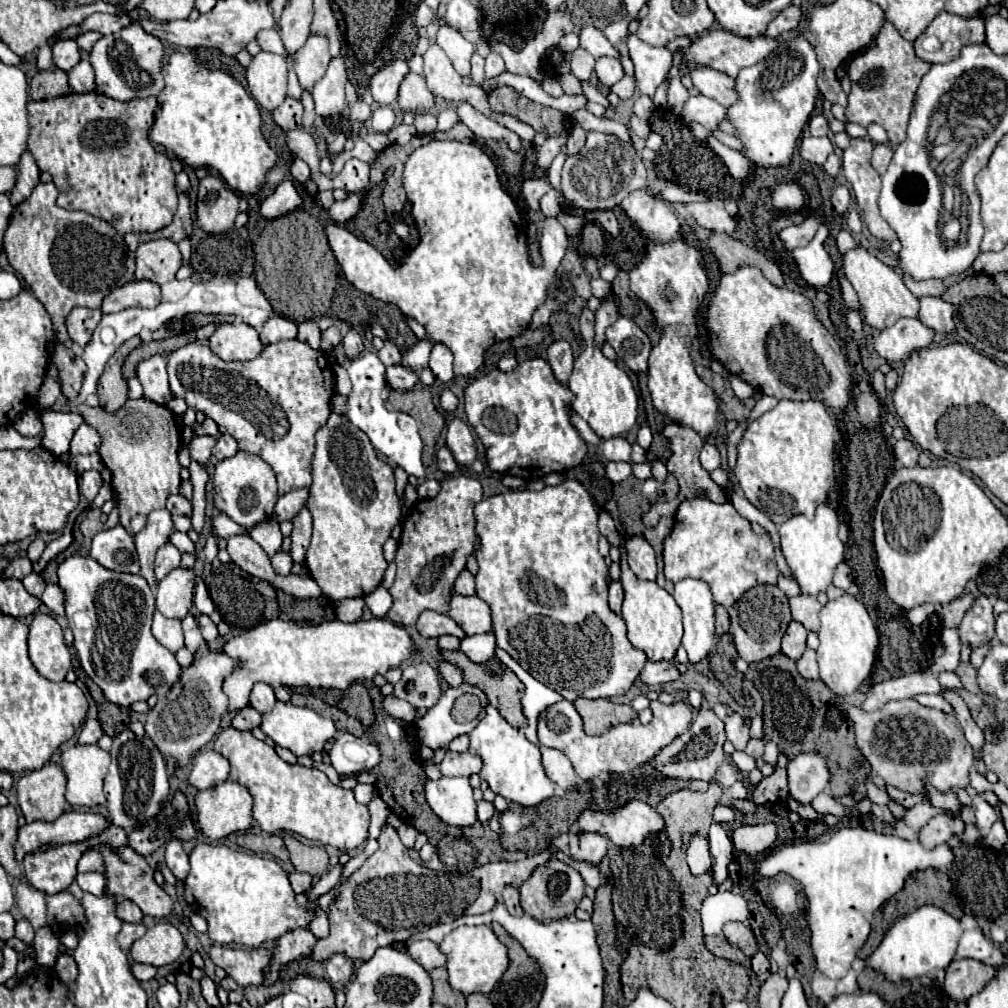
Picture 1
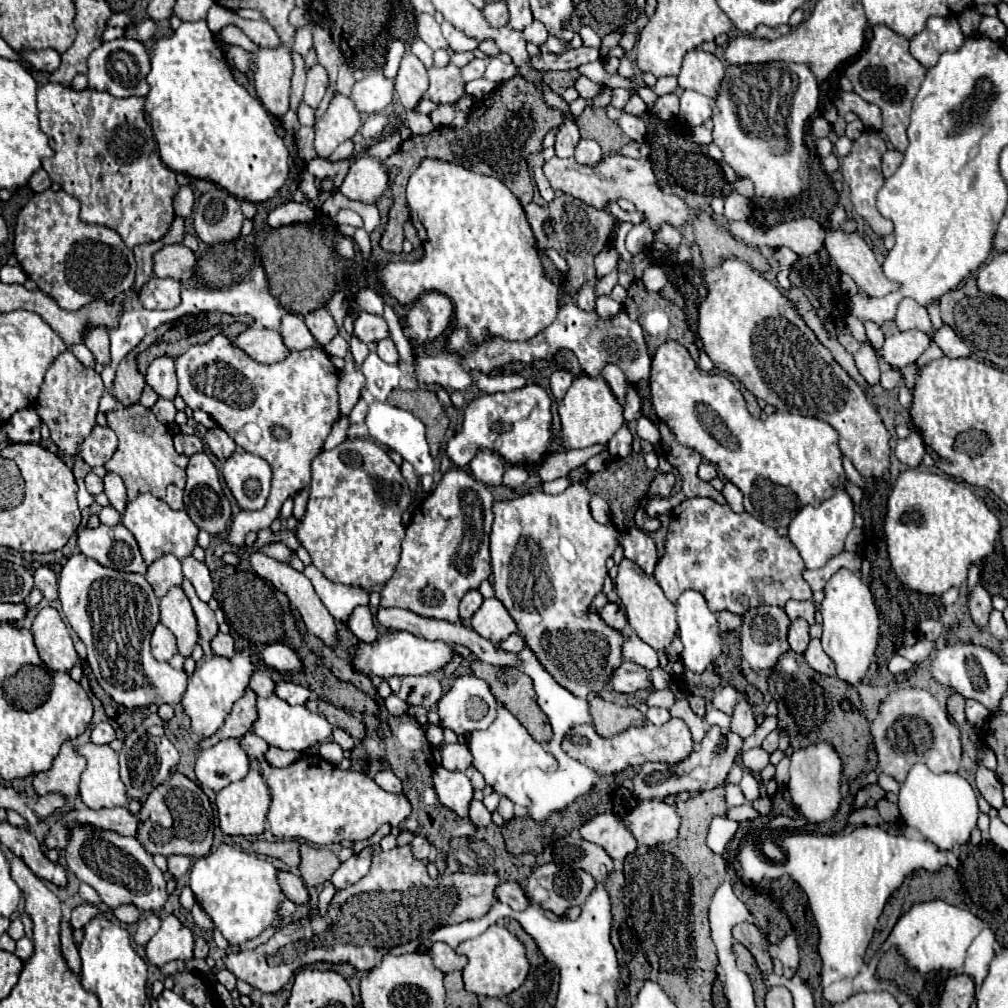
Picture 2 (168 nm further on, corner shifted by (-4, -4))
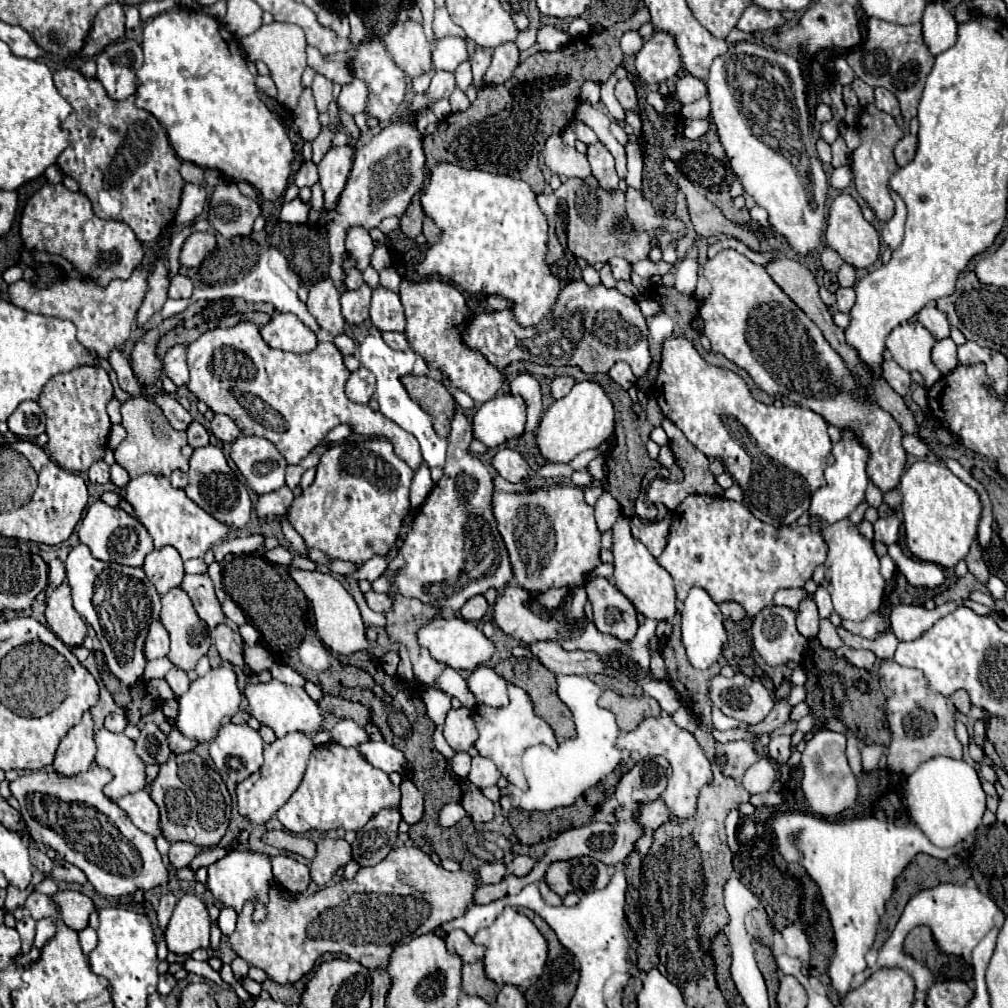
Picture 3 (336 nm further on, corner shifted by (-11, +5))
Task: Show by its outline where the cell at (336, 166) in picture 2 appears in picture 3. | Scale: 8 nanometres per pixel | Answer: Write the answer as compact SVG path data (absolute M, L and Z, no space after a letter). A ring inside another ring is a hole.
M355 145L331 147L323 161L319 163L319 181L325 193L325 209L331 211L339 203L339 197L351 175L351 165L355 157Z

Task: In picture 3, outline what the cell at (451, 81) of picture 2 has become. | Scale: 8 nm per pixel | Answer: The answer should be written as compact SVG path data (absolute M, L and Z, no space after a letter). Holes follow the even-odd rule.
M437 71L431 79L429 93L427 95L415 95L413 103L409 105L409 111L399 117L399 121L389 123L379 135L373 135L373 139L355 153L353 169L349 175L349 181L341 193L341 199L337 203L335 211L327 213L327 231L329 231L329 249L331 249L331 267L329 267L329 277L335 283L337 291L343 293L347 291L345 287L345 233L353 225L361 225L365 229L377 227L377 223L385 217L401 217L415 193L423 189L425 175L423 175L423 165L425 165L425 153L421 147L421 133L407 123L407 117L415 115L415 111L423 111L431 101L449 97L455 91L455 75L451 71Z

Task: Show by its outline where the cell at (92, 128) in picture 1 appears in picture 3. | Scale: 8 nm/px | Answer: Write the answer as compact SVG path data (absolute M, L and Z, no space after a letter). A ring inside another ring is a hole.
M75 69L55 71L53 81L55 81L59 95L63 99L67 99L67 103L73 107L73 113L61 125L65 131L69 131L71 147L67 147L57 157L57 167L79 183L79 189L91 199L93 209L99 209L97 191L105 187L105 179L107 179L107 187L117 187L117 191L125 195L123 209L115 219L127 223L141 243L155 241L163 233L163 229L175 221L175 213L177 213L179 199L181 199L181 189L185 185L183 177L179 175L181 161L175 155L175 151L171 149L165 129L159 125L159 121L151 113L147 113L145 109L139 109L135 105L135 95L125 101L115 101L115 99L107 97L107 91L103 89L103 85L97 79L87 79Z

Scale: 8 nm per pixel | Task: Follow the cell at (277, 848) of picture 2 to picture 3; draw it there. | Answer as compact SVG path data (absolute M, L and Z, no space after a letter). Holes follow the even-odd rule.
M267 831L265 833L265 843L303 855L305 859L313 859L315 857L315 843L309 837L303 835L293 835L287 831Z

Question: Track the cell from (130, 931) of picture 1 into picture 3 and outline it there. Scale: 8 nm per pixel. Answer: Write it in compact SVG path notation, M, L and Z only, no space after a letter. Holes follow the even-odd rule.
M169 893L169 895L163 895L163 897L159 899L159 905L157 905L157 909L155 909L159 929L165 929L165 927L167 927L167 921L169 921L173 909L175 909L175 903L177 903L177 899L175 899L175 895L171 895L171 893Z

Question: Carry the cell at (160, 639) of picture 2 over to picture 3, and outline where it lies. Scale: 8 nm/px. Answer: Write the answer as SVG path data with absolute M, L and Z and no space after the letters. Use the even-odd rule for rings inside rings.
M153 621L149 627L149 635L145 641L145 657L147 659L157 659L157 657L165 657L167 649L169 649L171 639L167 637L167 629L163 629L161 621Z

